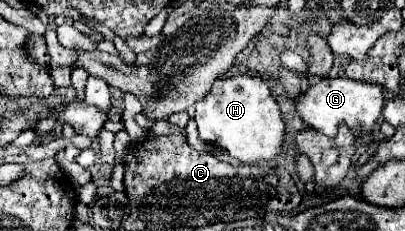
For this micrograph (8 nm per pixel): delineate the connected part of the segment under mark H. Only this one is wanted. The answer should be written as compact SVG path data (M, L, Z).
M222 77L212 85L210 93L194 107L194 121L198 123L200 139L226 149L240 163L270 161L282 153L286 123L282 119L280 105L276 103L268 85L260 77Z

